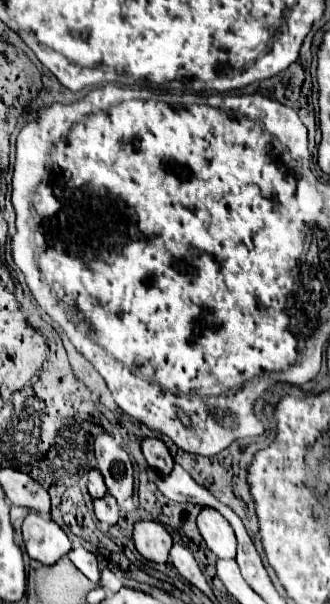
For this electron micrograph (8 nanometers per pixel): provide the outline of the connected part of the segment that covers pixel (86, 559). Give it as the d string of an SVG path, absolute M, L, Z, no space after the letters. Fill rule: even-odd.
M74 547L70 553L68 553L70 561L84 573L89 580L98 583L100 581L100 568L94 553L90 553L88 549L84 547Z

